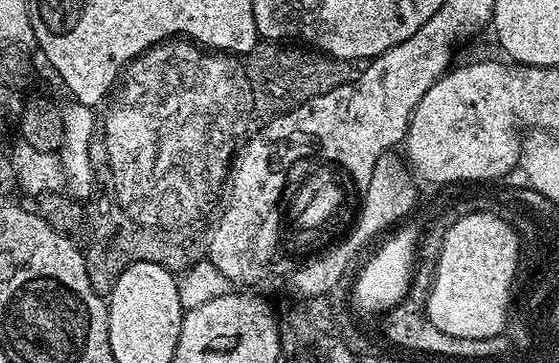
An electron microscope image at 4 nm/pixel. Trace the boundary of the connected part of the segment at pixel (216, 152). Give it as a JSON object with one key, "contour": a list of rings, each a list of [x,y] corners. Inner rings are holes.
{"contour":[[[167,41],[153,44],[142,55],[138,55],[136,59],[129,62],[121,72],[119,82],[104,108],[106,109],[105,155],[109,158],[107,170],[116,174],[117,183],[109,183],[109,195],[101,199],[101,207],[97,207],[97,215],[93,215],[93,227],[97,227],[97,239],[93,239],[93,247],[83,247],[87,277],[91,277],[91,285],[97,290],[98,295],[108,296],[117,284],[121,272],[126,271],[133,263],[157,263],[160,266],[162,263],[169,263],[166,269],[174,273],[188,270],[185,263],[189,264],[189,259],[193,259],[193,231],[197,231],[197,227],[210,226],[209,214],[213,210],[214,212],[218,210],[217,194],[220,191],[222,194],[230,178],[231,164],[239,150],[239,144],[246,137],[267,126],[277,115],[285,115],[292,107],[298,107],[300,103],[306,103],[313,97],[313,59],[319,58],[321,54],[322,52],[316,49],[306,49],[301,45],[286,45],[281,41],[258,42],[256,47],[242,55],[214,53],[212,50],[202,49],[198,44],[187,41]],[[153,63],[165,63],[165,75],[157,75],[161,67],[153,67]]]}

